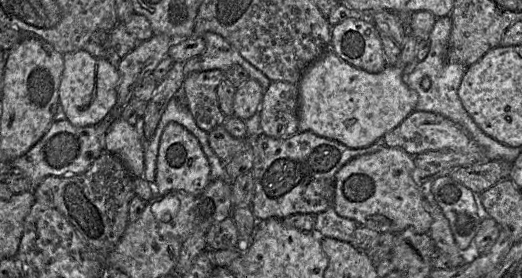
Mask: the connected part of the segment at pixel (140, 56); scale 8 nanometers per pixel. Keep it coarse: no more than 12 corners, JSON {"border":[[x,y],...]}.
{"border":[[154,35],[117,62],[118,99],[96,126],[105,134],[121,118],[136,86],[168,56],[172,38]]}

